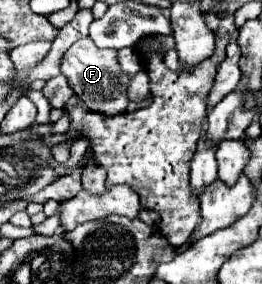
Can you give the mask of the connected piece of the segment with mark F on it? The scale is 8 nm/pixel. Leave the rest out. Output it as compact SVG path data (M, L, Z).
M90 37L80 39L64 53L60 71L68 77L68 81L72 81L76 95L86 105L92 105L92 111L102 115L120 115L126 111L126 73L120 71L114 49L100 49Z

